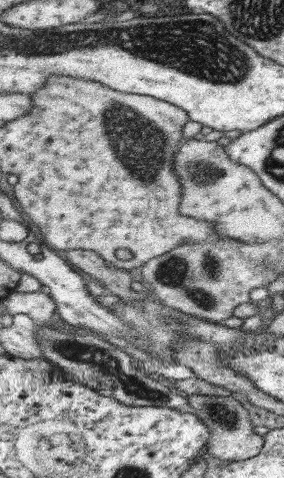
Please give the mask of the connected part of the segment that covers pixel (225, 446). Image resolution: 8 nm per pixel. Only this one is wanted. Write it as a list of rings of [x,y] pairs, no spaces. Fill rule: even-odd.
[[[191,394],[187,396],[191,403],[191,412],[210,428],[212,436],[208,442],[208,453],[222,461],[246,461],[260,455],[263,450],[264,437],[254,432],[246,408],[232,397],[217,397]]]

